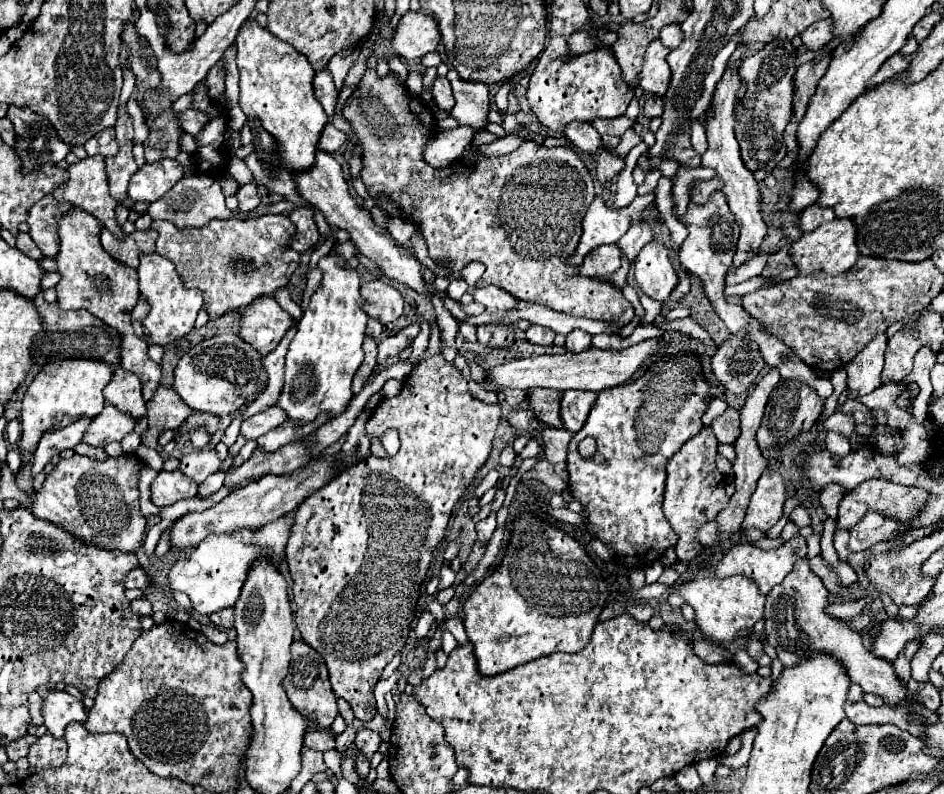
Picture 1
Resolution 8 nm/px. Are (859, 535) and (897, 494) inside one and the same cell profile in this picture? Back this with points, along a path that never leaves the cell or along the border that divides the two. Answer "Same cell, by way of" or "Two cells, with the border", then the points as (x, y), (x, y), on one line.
Two cells, with the border (849, 532), (857, 523), (859, 523), (859, 521), (867, 513), (870, 512), (881, 512), (885, 515), (893, 516), (894, 518), (899, 518), (906, 526)

